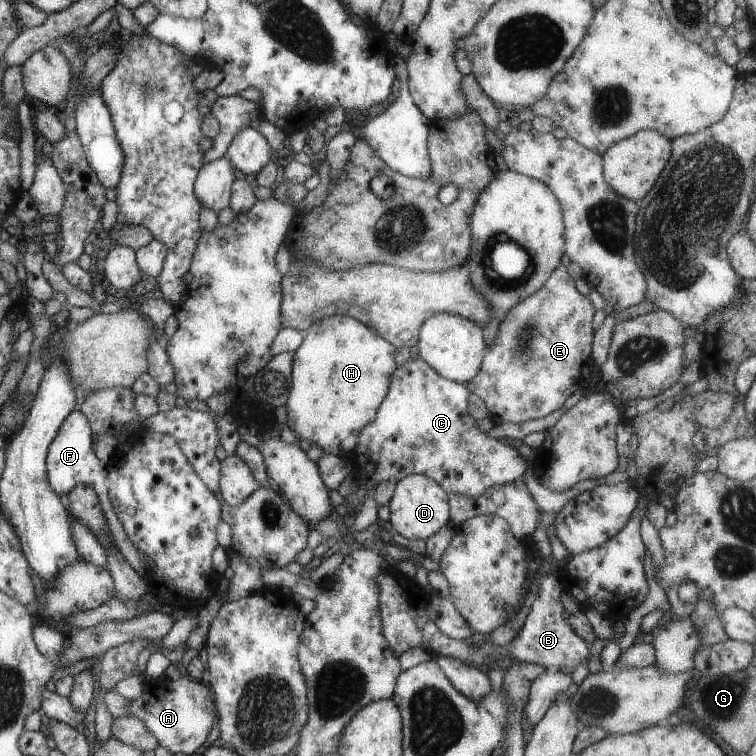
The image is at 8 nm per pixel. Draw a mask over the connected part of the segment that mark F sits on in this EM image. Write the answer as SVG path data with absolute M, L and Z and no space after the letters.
M71 412L63 423L59 426L57 434L51 444L49 444L46 458L45 458L45 482L49 484L49 488L53 490L53 494L61 496L71 492L73 486L77 484L85 484L89 486L99 500L102 514L104 515L107 529L112 538L112 544L125 558L127 564L142 577L144 572L144 565L142 561L142 554L137 548L133 547L126 534L124 528L117 520L117 516L113 513L111 503L107 496L106 486L106 464L99 462L91 450L92 431L89 427L89 422L81 412Z

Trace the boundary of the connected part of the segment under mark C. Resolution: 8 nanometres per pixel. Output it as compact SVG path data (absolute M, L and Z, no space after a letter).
M414 353L402 365L395 366L375 418L361 428L350 455L349 475L355 480L357 489L343 498L347 515L356 514L368 491L381 482L397 482L408 475L427 476L445 493L463 494L467 498L520 479L526 472L526 460L515 448L479 431L467 412L469 395L463 384L442 378L423 360L416 359Z

